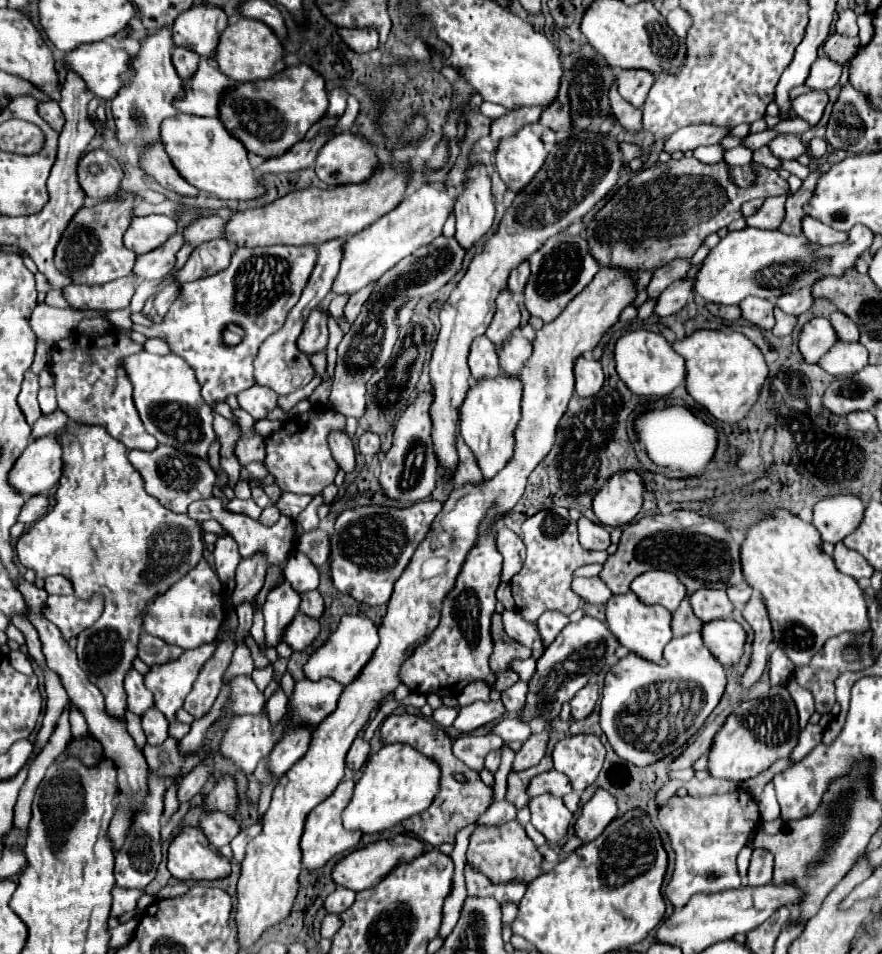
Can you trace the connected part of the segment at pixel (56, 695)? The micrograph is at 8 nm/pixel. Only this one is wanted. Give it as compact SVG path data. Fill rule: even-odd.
M45 666L45 690L47 690L47 706L45 706L45 718L41 724L41 730L37 732L37 738L33 742L33 760L41 754L41 748L45 748L45 744L49 742L49 736L53 734L53 728L61 716L61 712L65 710L65 704L69 704L69 696L65 696L65 688L61 684L61 678Z

